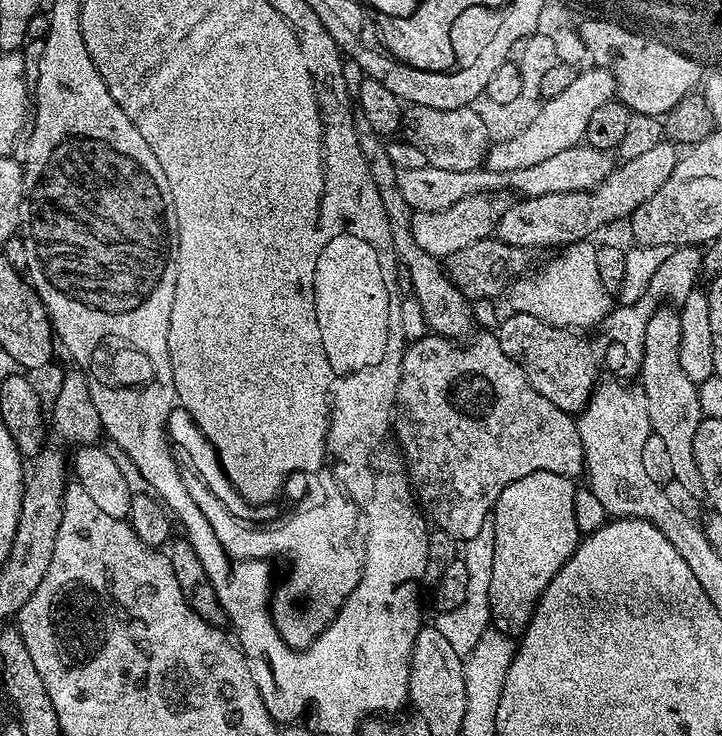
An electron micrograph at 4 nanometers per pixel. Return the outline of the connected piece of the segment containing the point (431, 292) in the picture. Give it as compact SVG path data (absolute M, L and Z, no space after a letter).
M359 106L353 109L352 117L357 131L358 146L361 147L362 156L366 158L366 164L371 172L371 180L374 182L374 186L378 187L379 198L382 200L382 206L385 207L386 216L390 222L390 233L393 235L396 259L410 278L411 295L422 306L425 325L435 335L447 336L449 340L460 342L471 337L473 335L472 328L474 329L473 305L470 303L469 297L460 292L458 286L452 284L441 261L437 257L426 254L426 250L422 250L422 246L418 246L414 242L412 211L397 188L398 169L388 156L385 139L377 134L374 126L367 121L366 114L362 113Z

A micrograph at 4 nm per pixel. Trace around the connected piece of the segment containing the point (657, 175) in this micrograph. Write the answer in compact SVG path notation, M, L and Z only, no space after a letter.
M661 142L638 158L619 163L599 185L590 190L521 197L518 202L501 211L495 235L504 244L525 250L565 248L569 244L583 243L604 225L631 217L633 210L642 206L646 198L658 194L666 178L674 174L677 159L677 145Z

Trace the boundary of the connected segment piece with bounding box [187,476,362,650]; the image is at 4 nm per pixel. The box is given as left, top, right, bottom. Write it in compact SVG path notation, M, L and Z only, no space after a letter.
M188 476L188 489L190 498L198 506L200 515L206 518L208 523L207 531L212 532L212 536L222 552L233 561L238 560L267 560L275 561L275 556L288 556L292 565L288 568L288 577L284 581L279 581L274 595L270 600L270 615L273 624L276 625L278 634L285 640L291 648L297 650L308 648L322 634L322 630L328 628L328 624L338 614L338 610L350 598L350 594L358 586L360 574L362 571L362 560L352 549L352 531L358 524L358 509L351 499L344 492L336 494L336 500L328 504L328 508L312 508L312 512L304 512L304 516L298 516L292 512L292 524L286 524L284 521L273 523L271 526L257 526L255 523L249 523L247 520L240 520L223 504L216 504L208 492L204 492L204 484L197 484L196 479Z

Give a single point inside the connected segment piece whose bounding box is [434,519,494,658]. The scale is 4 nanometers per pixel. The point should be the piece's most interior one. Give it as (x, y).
(462, 627)

